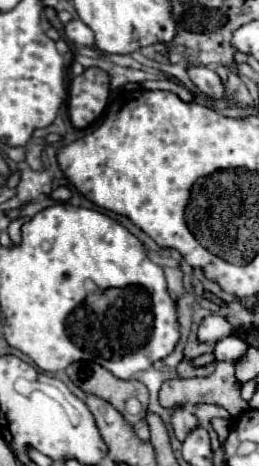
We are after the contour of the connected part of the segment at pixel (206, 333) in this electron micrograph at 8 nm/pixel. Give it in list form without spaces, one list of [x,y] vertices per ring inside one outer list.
[[[213,313],[213,315],[207,315],[207,317],[199,323],[197,339],[199,339],[201,343],[211,343],[211,345],[215,345],[215,343],[219,343],[221,339],[231,337],[231,335],[235,335],[235,333],[239,333],[239,327],[233,327],[227,317]]]

